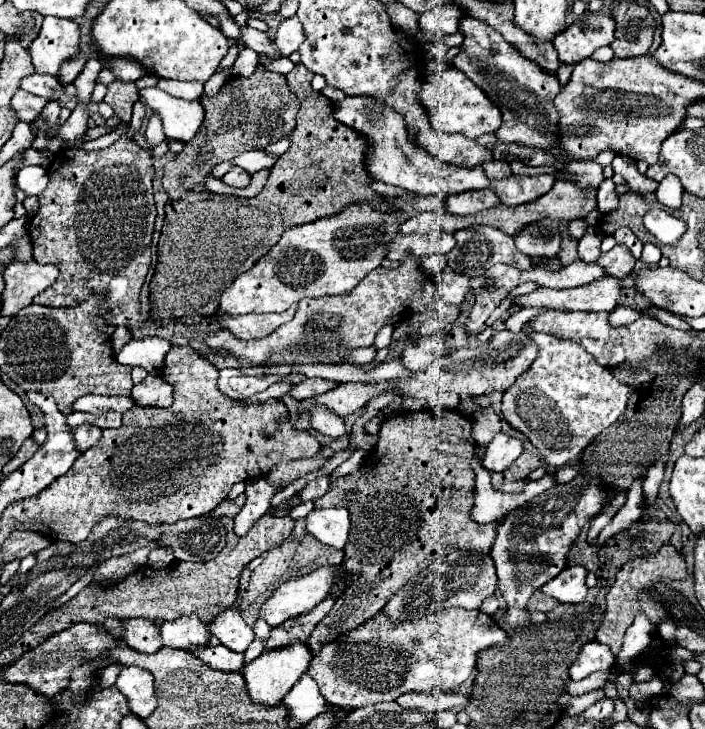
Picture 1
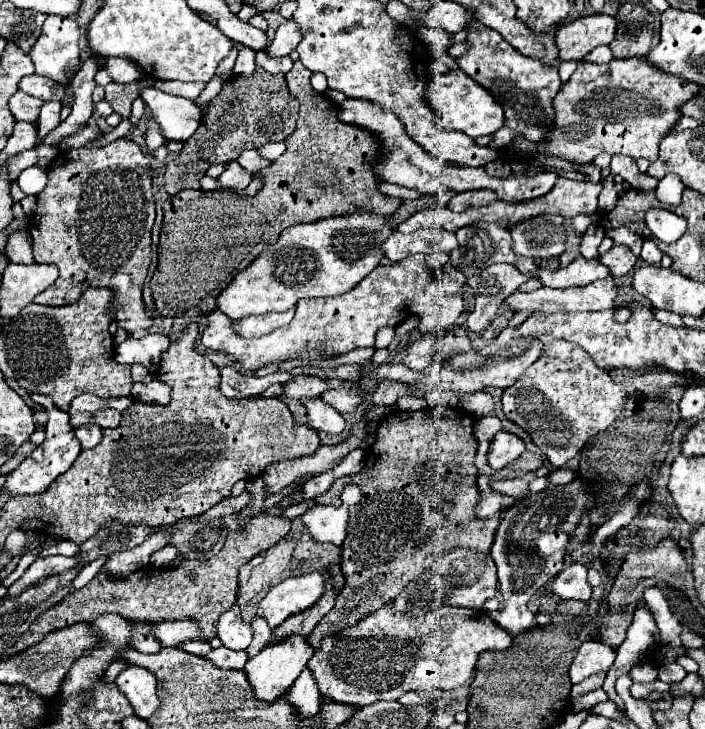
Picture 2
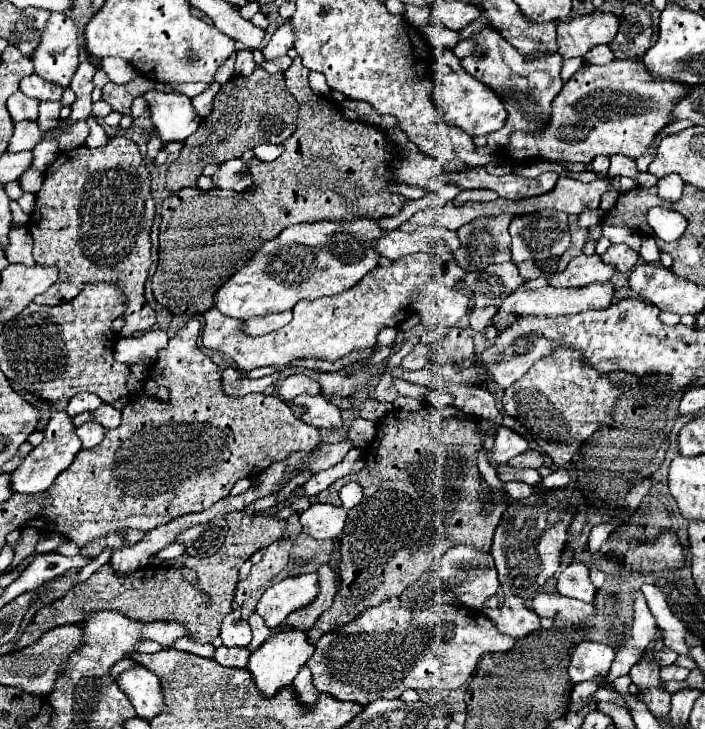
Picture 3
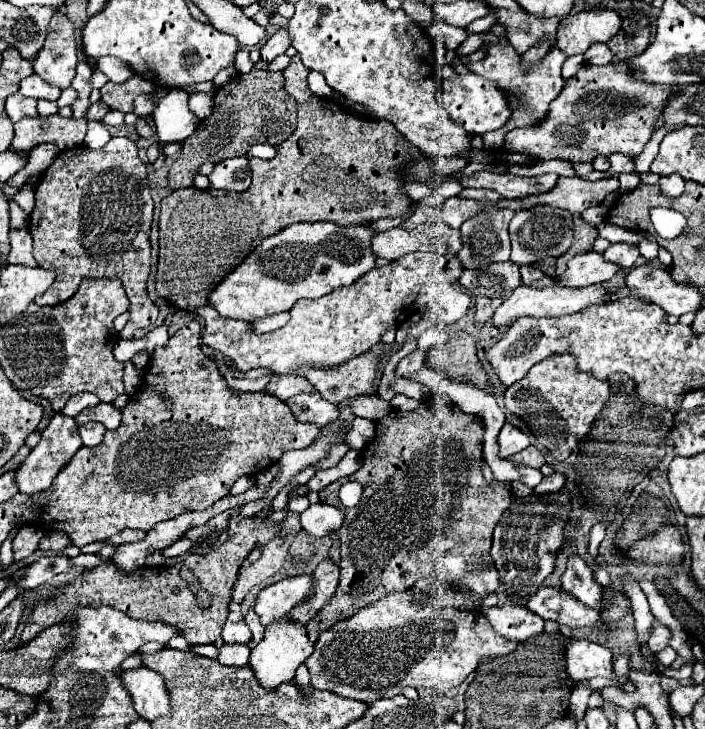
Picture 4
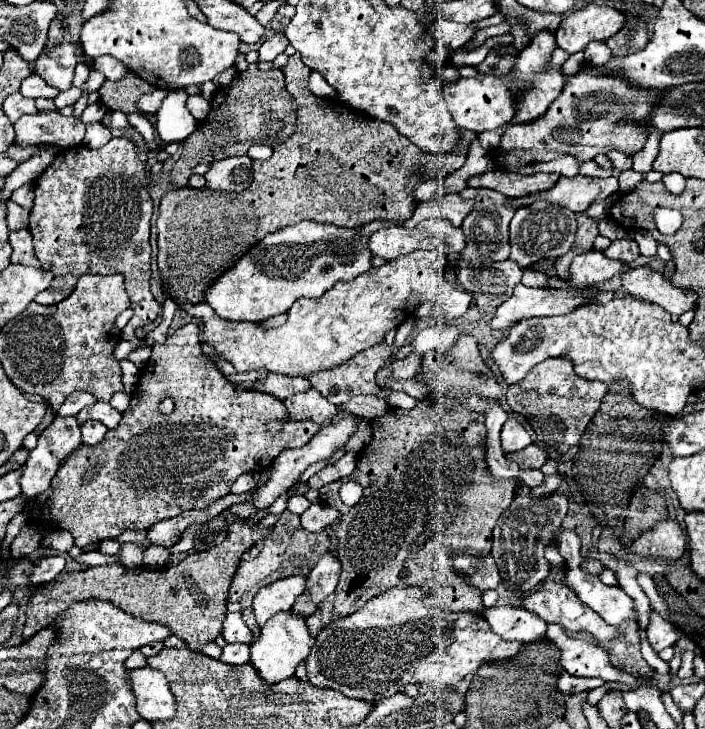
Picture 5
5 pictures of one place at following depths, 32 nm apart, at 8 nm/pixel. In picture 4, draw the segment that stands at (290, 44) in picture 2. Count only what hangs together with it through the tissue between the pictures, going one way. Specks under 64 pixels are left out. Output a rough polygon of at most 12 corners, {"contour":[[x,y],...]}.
{"contour":[[286,28],[260,46],[264,62],[272,62],[290,46]]}

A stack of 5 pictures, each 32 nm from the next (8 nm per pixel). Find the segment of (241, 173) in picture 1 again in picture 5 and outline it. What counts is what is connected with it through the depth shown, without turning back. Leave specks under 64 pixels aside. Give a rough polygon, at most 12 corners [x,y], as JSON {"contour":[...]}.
{"contour":[[250,156],[216,160],[206,186],[242,192],[252,184]]}

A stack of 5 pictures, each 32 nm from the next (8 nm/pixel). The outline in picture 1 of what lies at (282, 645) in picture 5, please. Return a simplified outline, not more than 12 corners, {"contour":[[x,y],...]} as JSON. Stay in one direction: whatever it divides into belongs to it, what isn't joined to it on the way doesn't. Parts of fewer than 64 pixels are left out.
{"contour":[[300,640],[242,668],[252,700],[276,706],[308,670]]}

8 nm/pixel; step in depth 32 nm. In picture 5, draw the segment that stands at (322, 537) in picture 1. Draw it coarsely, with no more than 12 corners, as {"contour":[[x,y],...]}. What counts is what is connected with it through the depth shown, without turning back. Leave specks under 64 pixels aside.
{"contour":[[312,504],[300,518],[302,528],[320,532],[338,520],[326,504]]}

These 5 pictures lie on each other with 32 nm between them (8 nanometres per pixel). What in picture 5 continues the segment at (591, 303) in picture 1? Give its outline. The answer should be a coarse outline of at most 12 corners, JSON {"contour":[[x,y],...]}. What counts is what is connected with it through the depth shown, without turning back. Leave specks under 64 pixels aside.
{"contour":[[522,284],[494,310],[490,330],[524,318],[558,316],[580,306],[576,288],[534,290]]}

